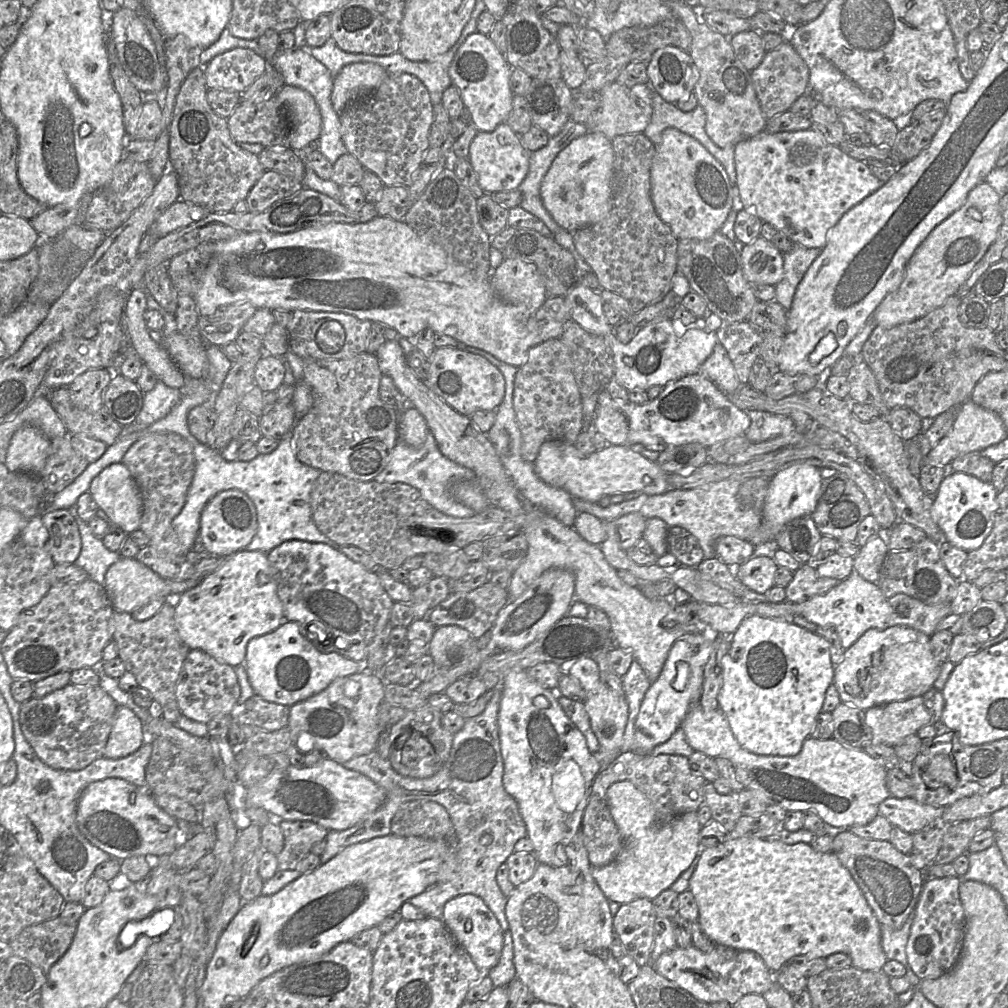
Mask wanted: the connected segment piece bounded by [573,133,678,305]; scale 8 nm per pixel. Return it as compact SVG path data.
M643 133L619 135L611 141L615 152L611 209L603 220L575 230L573 242L578 253L593 269L602 289L648 305L663 299L671 290L672 278L677 272L678 239L657 215L651 198L650 173L656 146Z

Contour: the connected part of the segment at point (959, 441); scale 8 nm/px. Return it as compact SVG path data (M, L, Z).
M969 399L959 407L956 420L947 437L957 451L957 456L962 456L980 452L999 443L1007 438L1007 429L996 413Z

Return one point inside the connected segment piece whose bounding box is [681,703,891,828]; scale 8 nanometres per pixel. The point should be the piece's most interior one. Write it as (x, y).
(844, 786)

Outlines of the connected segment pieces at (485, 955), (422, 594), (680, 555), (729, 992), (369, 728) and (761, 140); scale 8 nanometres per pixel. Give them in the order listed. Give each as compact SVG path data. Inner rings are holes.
M463 894L450 899L444 905L442 921L482 973L487 973L498 963L503 948L503 931L481 898Z
M432 577L426 584L412 589L412 608L415 620L426 618L427 614L445 600L450 594L448 580L444 577Z
M679 526L669 528L668 550L686 567L696 568L705 559L697 538Z
M714 944L713 949L703 952L693 945L663 953L653 964L649 964L660 975L674 981L681 988L702 1002L726 1001L735 1004L746 994L763 995L774 984L774 973L765 965L755 952L736 950L723 945Z
M360 671L335 679L323 691L291 706L287 728L293 744L303 755L312 750L323 751L328 759L339 764L375 751L383 731L378 723L378 709L384 700L385 684L380 674ZM350 680L359 684L358 695L353 698L344 693L345 684ZM302 733L308 733L314 744L308 735L303 743L300 738Z
M813 129L795 132L769 133L762 131L758 135L739 142L734 147L734 159L736 168L736 188L739 191L743 209L753 211L764 223L769 223L785 234L793 243L806 248L817 248L822 250L827 244L827 232L834 227L841 217L852 207L860 203L866 197L878 190L885 182L881 182L872 173L868 165L854 159L840 150L839 147L829 144L822 134Z

